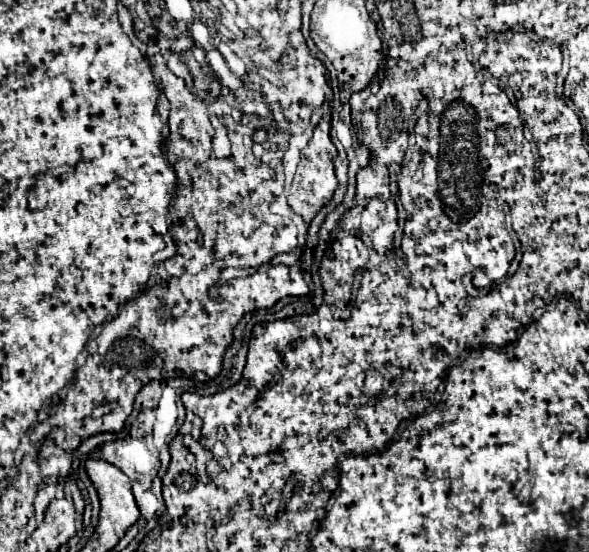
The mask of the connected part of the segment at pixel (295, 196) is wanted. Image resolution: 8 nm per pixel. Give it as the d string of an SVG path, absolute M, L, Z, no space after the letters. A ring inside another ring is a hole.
M321 119L317 127L314 129L314 137L310 141L310 145L306 147L306 151L302 151L302 161L298 164L296 173L292 181L292 187L288 191L288 205L292 207L294 213L298 213L306 223L312 221L312 217L330 201L332 193L338 187L338 181L334 177L334 165L332 159L336 157L336 147L330 139L331 122L329 119ZM301 163L306 165L306 173L302 173L301 181Z

